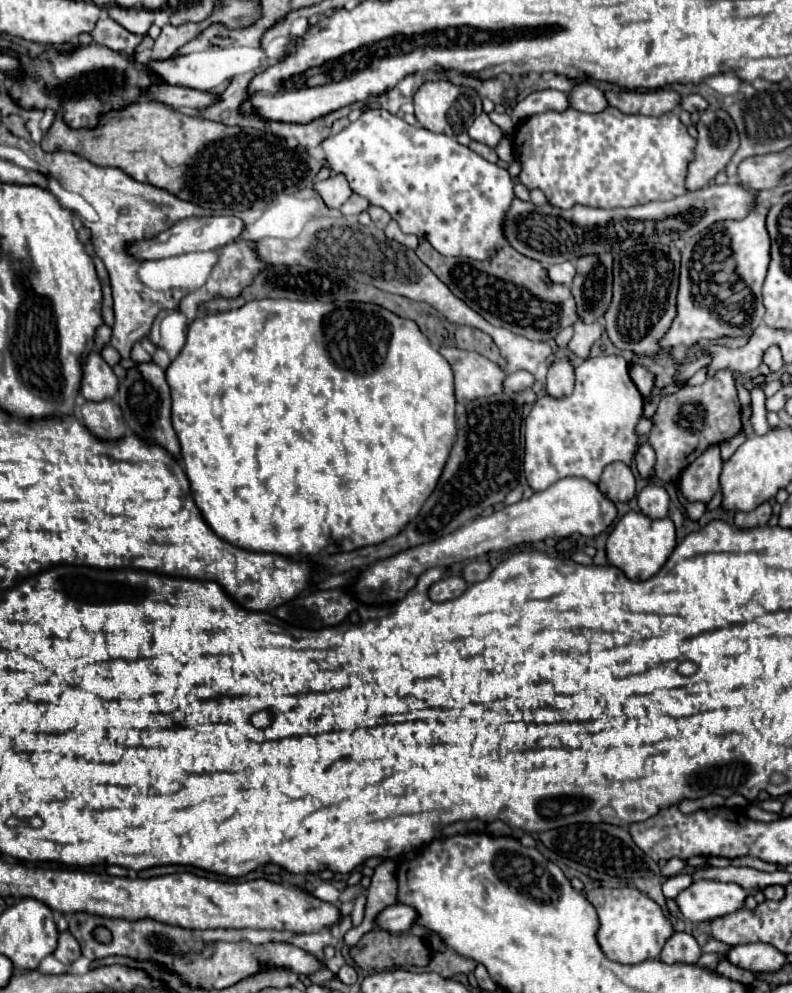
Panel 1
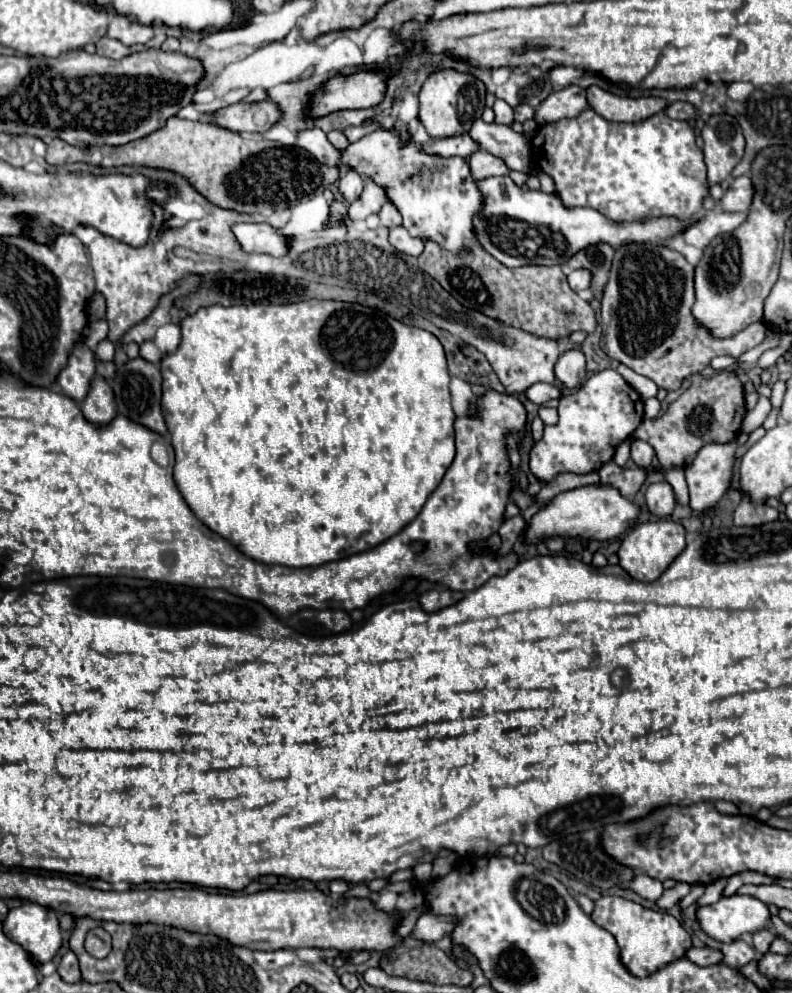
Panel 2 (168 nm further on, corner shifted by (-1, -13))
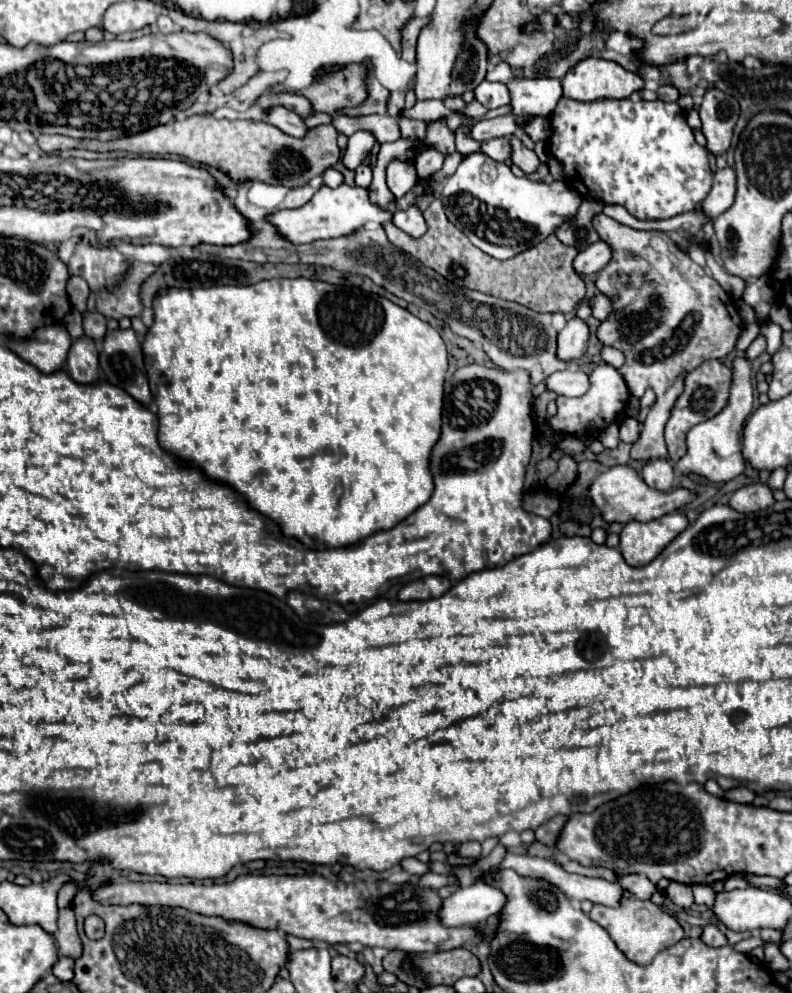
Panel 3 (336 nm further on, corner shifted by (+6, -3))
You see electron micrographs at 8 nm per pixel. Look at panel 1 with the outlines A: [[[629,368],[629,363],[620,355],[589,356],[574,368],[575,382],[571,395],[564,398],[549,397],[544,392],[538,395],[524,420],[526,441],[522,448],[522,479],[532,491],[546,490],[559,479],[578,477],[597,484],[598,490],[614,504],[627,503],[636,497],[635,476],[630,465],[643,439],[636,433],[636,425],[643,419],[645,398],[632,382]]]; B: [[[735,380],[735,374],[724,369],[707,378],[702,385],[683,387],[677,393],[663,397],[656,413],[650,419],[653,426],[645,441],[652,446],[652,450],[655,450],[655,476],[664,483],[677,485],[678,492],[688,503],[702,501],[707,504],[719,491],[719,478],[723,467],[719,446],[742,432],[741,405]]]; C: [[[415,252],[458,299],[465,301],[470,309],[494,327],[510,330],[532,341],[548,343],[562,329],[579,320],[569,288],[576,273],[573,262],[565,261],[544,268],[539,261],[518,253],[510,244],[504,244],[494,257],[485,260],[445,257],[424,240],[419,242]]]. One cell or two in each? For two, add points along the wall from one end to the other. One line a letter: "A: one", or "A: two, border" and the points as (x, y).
A: two, border (629, 466), (621, 461), (611, 462), (602, 470), (599, 481), (596, 483)
B: two, border (718, 446), (714, 444), (708, 447), (694, 459), (679, 474), (677, 485)
C: two, border (546, 268), (546, 275), (550, 280), (568, 286)

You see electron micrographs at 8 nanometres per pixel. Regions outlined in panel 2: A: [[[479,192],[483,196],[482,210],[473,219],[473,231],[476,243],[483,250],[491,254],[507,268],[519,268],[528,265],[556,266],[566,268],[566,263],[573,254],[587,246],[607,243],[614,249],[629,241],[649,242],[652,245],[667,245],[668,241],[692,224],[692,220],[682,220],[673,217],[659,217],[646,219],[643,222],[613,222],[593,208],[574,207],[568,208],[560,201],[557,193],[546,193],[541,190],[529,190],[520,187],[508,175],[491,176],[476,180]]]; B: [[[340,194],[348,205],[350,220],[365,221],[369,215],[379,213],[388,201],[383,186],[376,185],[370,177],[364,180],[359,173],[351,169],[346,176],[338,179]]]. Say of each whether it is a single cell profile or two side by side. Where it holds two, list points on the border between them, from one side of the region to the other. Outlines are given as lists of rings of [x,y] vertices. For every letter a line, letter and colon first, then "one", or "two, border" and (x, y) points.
A: one
B: two, border (365, 180), (362, 191), (354, 200), (347, 204)

